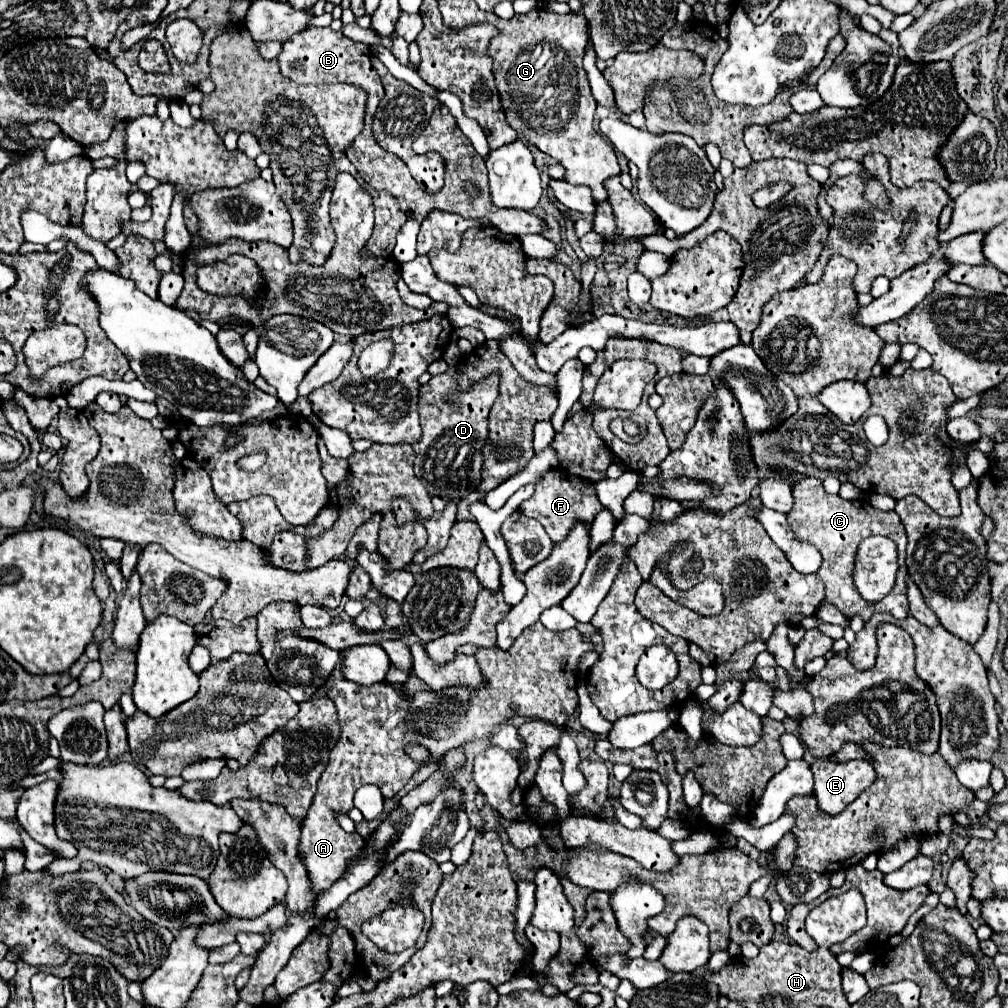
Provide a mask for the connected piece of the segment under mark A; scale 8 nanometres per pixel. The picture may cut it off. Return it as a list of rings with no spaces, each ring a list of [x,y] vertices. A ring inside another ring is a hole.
[[[537,622],[533,628],[525,628],[509,652],[479,648],[475,658],[487,684],[477,692],[447,688],[443,692],[417,692],[415,698],[407,696],[401,700],[401,690],[383,682],[373,686],[359,686],[349,680],[333,682],[327,696],[339,710],[343,732],[317,782],[317,792],[303,820],[299,842],[299,858],[309,872],[311,890],[323,892],[331,888],[345,872],[347,862],[353,860],[365,844],[359,834],[347,834],[333,818],[333,812],[347,814],[353,808],[355,790],[365,784],[377,784],[385,799],[395,798],[401,786],[419,770],[413,768],[413,760],[405,756],[405,744],[425,744],[425,748],[433,752],[435,764],[449,748],[475,738],[487,738],[495,728],[515,716],[537,716],[561,728],[567,716],[577,708],[577,662],[581,654],[589,650],[593,650],[593,644],[585,644],[575,628],[549,632]]]

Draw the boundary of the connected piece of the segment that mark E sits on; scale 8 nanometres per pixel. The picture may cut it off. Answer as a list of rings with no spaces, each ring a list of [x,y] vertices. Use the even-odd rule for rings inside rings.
[[[819,758],[811,764],[811,772],[815,778],[813,796],[825,814],[841,812],[875,780],[873,766],[865,760],[833,764],[831,760]]]

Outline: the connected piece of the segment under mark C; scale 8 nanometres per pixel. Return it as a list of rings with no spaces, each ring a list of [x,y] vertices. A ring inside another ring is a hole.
[[[803,478],[801,482],[795,484],[793,488],[793,498],[795,506],[789,512],[789,524],[793,524],[793,532],[801,536],[801,540],[813,544],[821,554],[823,554],[823,566],[821,566],[821,580],[825,584],[825,598],[833,602],[847,618],[853,618],[855,614],[861,614],[863,620],[867,620],[873,612],[889,612],[895,618],[905,618],[909,614],[909,604],[907,604],[907,568],[905,568],[905,546],[907,546],[907,536],[905,528],[895,512],[881,512],[873,508],[867,500],[843,500],[837,494],[827,494],[821,480],[817,478]],[[871,534],[881,534],[891,538],[897,544],[897,554],[899,554],[899,570],[895,578],[895,586],[891,594],[887,594],[881,602],[877,604],[865,604],[861,600],[857,588],[853,588],[853,560],[857,546],[861,540],[865,540]]]

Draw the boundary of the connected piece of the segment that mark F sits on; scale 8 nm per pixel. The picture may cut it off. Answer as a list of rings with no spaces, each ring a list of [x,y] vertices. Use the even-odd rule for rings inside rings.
[[[547,472],[535,486],[535,494],[525,500],[519,506],[521,514],[535,518],[541,522],[541,526],[545,528],[545,532],[549,534],[549,538],[553,540],[553,544],[561,544],[567,534],[571,532],[571,528],[575,526],[575,522],[585,522],[591,524],[593,518],[603,510],[595,488],[591,484],[587,484],[583,478],[575,476],[575,474],[567,474],[567,472]]]

